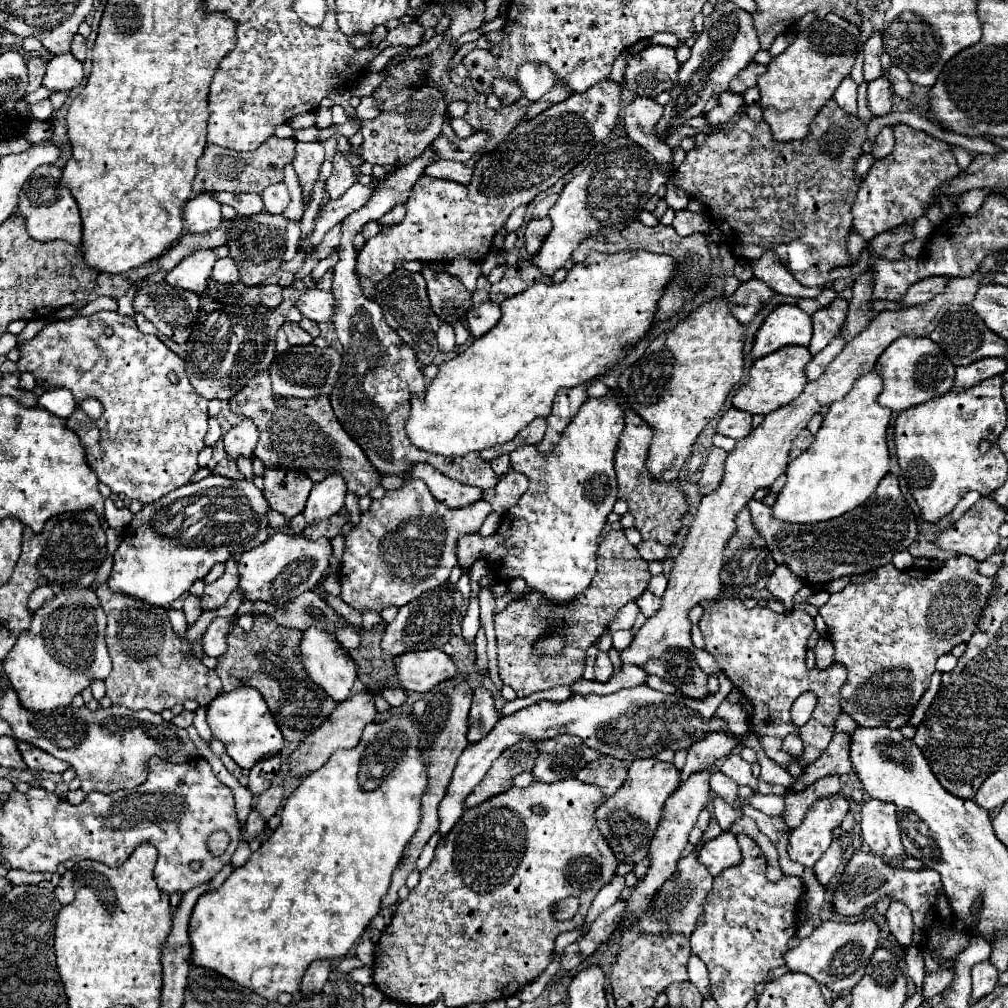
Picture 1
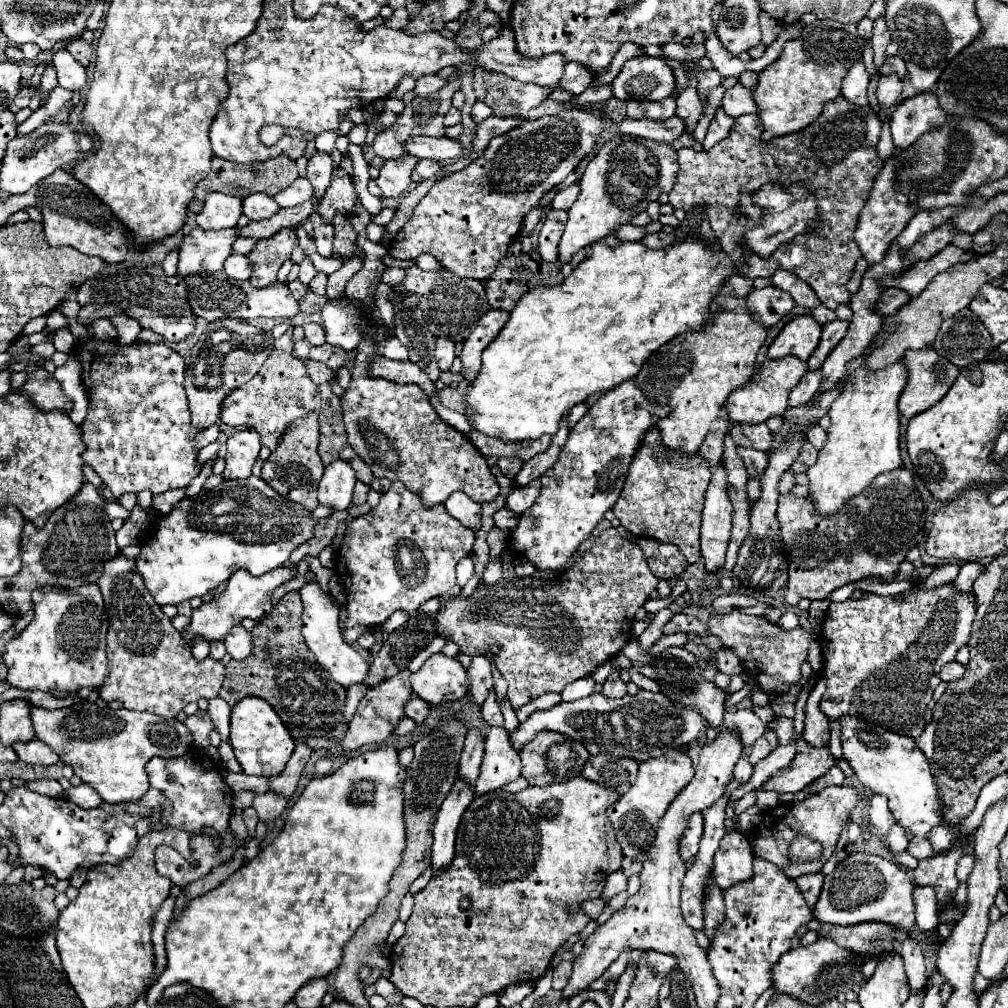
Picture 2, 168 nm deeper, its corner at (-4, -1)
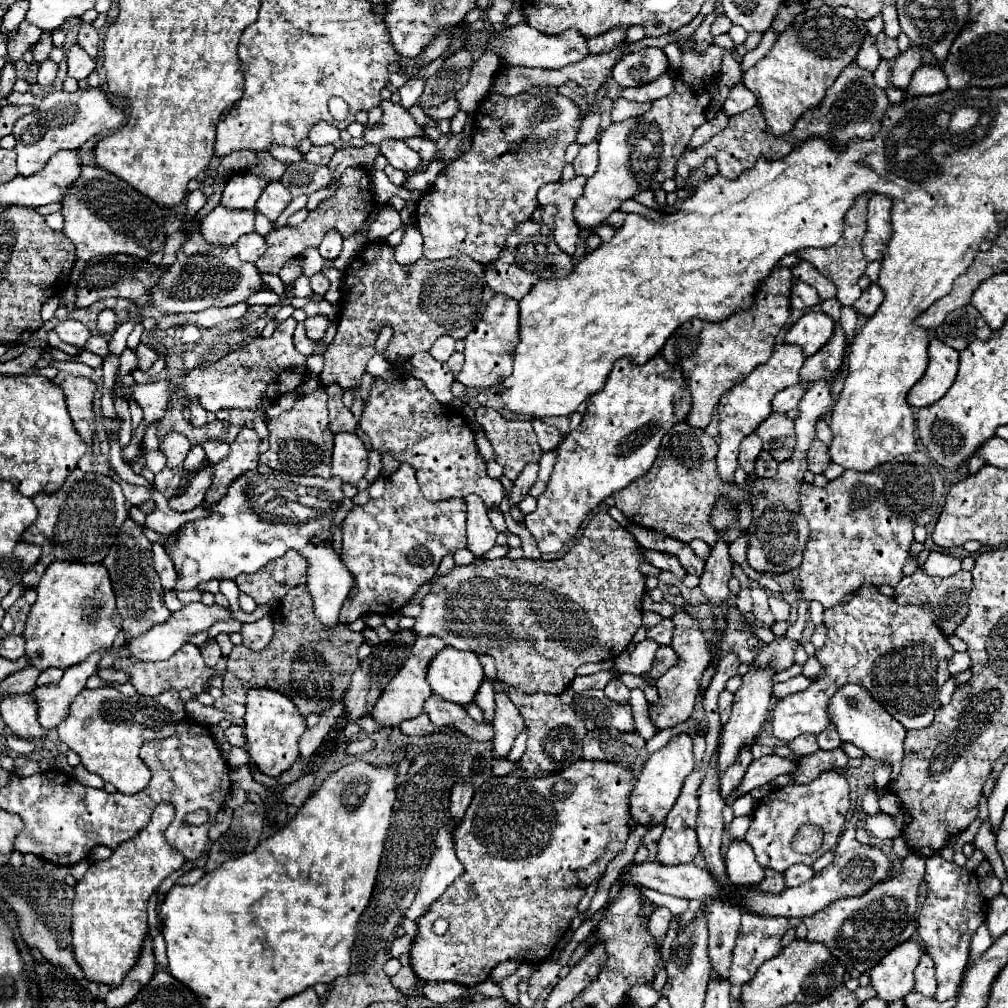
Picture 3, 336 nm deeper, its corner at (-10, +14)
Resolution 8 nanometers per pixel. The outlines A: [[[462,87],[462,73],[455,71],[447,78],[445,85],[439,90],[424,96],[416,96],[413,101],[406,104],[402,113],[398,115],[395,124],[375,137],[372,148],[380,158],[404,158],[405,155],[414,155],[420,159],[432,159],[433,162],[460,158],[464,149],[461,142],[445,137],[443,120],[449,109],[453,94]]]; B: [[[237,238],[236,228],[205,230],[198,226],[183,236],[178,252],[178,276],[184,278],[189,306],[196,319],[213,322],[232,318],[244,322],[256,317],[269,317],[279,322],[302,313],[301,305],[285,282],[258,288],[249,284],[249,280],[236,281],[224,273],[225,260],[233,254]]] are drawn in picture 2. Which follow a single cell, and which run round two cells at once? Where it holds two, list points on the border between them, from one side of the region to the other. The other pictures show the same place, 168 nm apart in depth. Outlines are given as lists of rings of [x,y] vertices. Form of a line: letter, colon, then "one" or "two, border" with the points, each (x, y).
A: two, border (444, 136), (416, 135), (411, 137), (403, 145), (408, 153)
B: two, border (223, 270), (189, 273), (184, 278)

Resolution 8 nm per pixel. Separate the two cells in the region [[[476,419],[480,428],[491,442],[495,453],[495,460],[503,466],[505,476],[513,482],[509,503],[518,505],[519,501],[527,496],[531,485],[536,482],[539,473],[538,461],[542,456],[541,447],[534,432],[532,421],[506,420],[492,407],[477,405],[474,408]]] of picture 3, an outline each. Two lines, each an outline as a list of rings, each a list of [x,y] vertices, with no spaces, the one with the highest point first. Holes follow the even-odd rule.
[[[477,405],[474,408],[476,419],[480,428],[484,429],[484,434],[491,442],[495,453],[495,460],[503,466],[505,476],[511,480],[519,476],[523,467],[531,461],[539,461],[542,456],[541,447],[534,432],[532,421],[527,420],[506,420],[492,407]]]
[[[531,461],[525,467],[519,476],[513,481],[513,487],[510,493],[509,503],[518,505],[519,501],[527,496],[531,485],[536,482],[539,473],[538,461]]]

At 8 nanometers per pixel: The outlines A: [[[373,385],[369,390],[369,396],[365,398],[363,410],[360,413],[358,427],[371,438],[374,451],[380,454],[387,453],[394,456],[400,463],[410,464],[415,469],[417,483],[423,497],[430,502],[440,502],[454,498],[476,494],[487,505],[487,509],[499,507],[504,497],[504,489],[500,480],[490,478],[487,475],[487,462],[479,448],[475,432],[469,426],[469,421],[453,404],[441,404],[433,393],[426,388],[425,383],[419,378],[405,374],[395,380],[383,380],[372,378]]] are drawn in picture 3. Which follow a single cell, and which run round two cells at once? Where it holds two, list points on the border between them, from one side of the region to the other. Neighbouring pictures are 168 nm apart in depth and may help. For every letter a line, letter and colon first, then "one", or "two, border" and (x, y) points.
A: one

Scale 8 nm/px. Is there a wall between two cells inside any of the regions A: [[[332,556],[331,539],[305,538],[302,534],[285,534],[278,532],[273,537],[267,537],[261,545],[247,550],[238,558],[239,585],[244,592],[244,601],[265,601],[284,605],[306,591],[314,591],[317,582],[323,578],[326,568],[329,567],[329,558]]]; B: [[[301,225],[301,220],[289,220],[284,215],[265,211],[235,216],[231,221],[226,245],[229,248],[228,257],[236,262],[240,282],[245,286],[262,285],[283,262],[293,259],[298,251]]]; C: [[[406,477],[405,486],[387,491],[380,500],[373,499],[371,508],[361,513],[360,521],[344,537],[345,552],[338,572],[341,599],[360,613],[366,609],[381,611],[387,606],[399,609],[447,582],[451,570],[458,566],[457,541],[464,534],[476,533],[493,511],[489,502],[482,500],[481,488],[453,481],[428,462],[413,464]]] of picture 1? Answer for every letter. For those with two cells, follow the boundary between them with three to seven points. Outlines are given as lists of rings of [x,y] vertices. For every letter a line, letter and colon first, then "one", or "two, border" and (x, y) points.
A: one
B: two, border (287, 219), (284, 227), (285, 250), (282, 255), (283, 261)
C: two, border (407, 478), (419, 478), (435, 497), (450, 507), (460, 507), (478, 498), (481, 499)

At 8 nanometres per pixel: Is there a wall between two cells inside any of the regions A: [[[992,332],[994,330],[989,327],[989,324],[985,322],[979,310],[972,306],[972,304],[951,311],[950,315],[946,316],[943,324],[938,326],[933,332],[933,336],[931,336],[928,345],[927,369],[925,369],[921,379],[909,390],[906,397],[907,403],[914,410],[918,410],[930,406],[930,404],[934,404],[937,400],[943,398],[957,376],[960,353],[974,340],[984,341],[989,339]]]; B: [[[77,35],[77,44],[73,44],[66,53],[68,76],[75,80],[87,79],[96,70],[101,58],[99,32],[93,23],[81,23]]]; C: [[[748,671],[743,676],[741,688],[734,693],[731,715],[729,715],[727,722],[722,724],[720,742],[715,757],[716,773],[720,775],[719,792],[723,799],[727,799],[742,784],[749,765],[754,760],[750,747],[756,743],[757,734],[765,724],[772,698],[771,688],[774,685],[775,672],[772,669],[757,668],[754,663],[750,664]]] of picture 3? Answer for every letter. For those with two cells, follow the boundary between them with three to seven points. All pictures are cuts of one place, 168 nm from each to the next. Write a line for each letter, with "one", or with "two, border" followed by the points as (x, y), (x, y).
A: two, border (933, 336), (947, 344), (960, 352)
B: two, border (77, 43), (87, 52), (97, 60)
C: two, border (749, 748), (745, 748), (721, 775)

